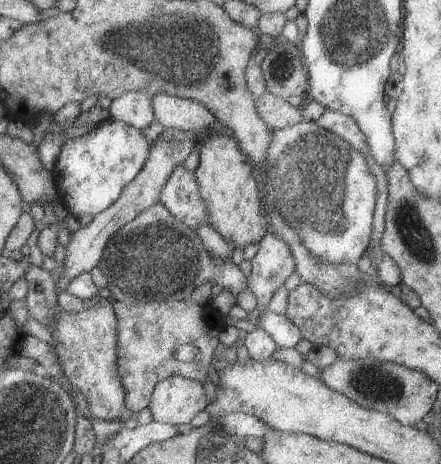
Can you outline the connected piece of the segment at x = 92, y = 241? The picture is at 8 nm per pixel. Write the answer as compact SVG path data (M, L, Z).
M158 141L156 145L152 144L152 151L149 152L149 158L144 163L144 167L140 169L140 173L124 188L122 195L116 202L112 203L108 209L104 209L94 216L94 219L86 227L82 226L78 231L71 233L70 242L66 247L66 258L60 264L63 267L63 272L55 281L58 292L66 291L68 283L72 279L76 279L78 275L84 272L89 272L94 269L102 259L104 247L108 243L108 239L120 229L124 224L132 221L140 212L152 207L152 203L158 203L162 187L166 185L170 173L174 171L176 165L184 163L184 159L196 150L198 145L195 141Z

